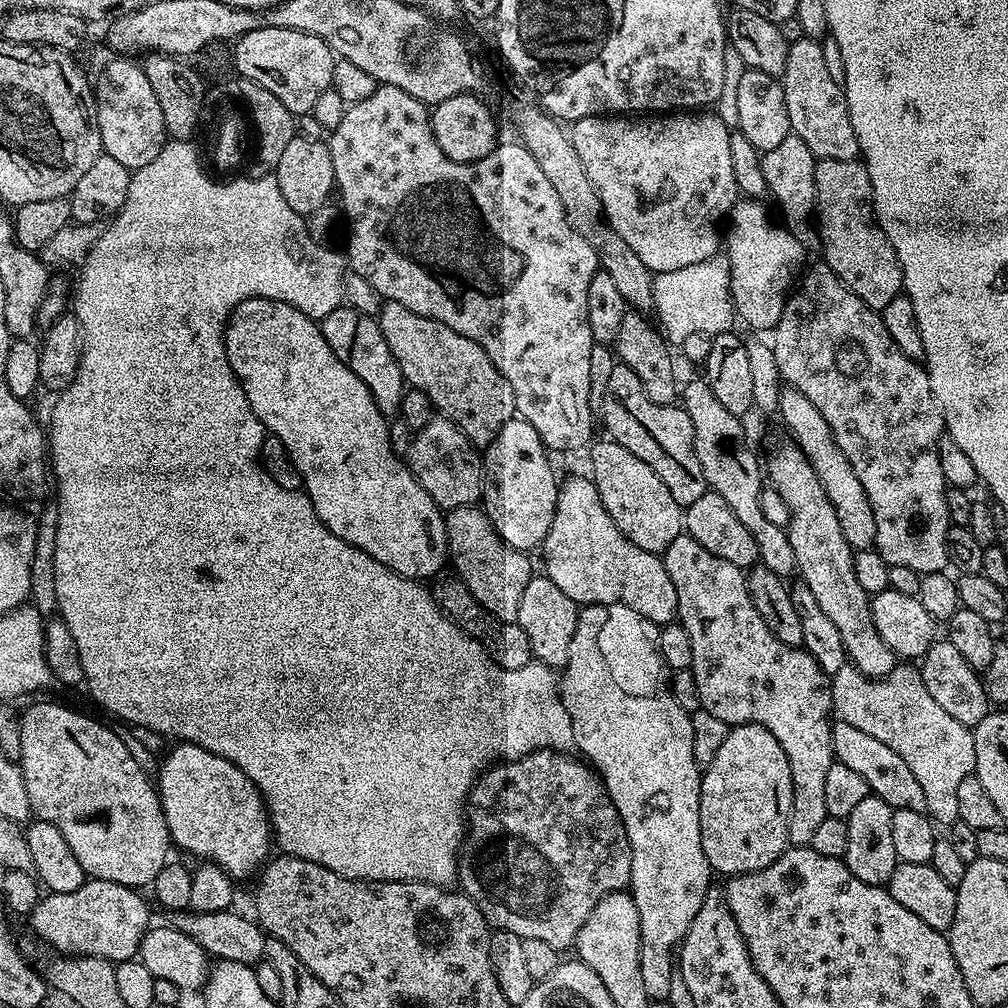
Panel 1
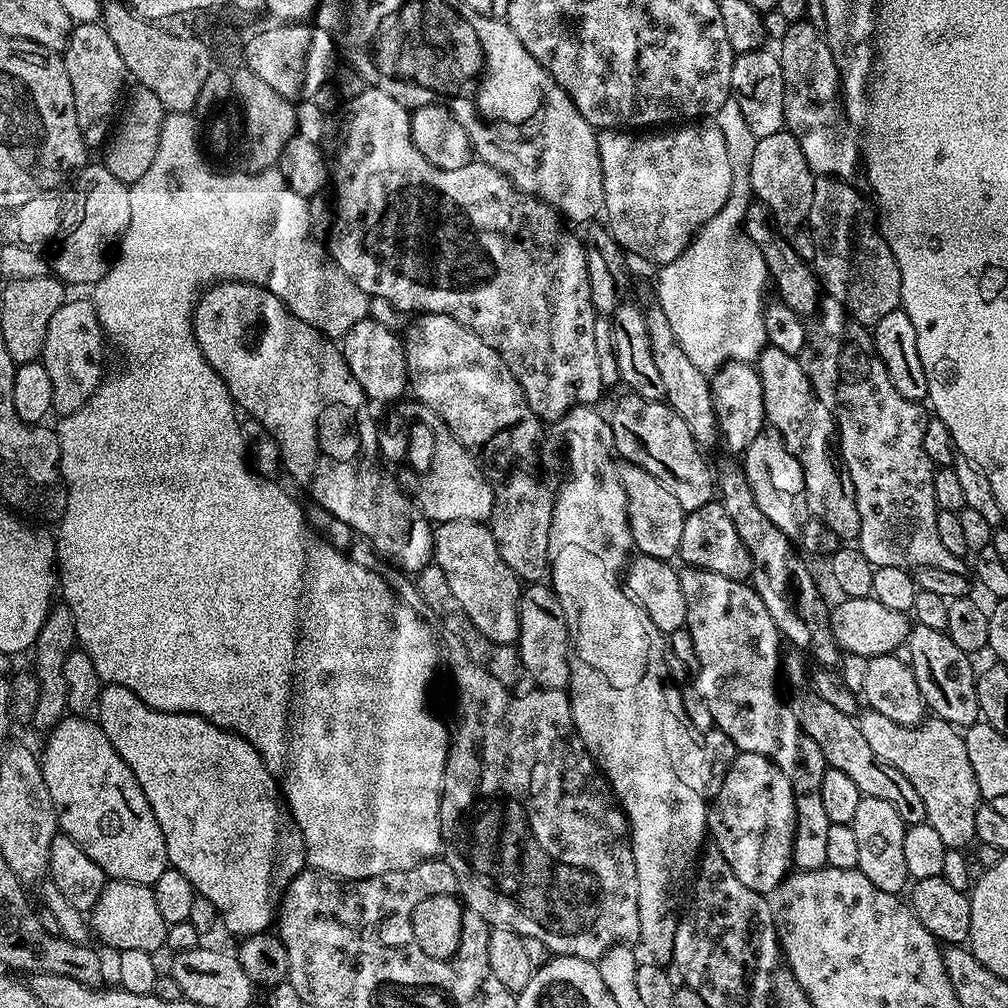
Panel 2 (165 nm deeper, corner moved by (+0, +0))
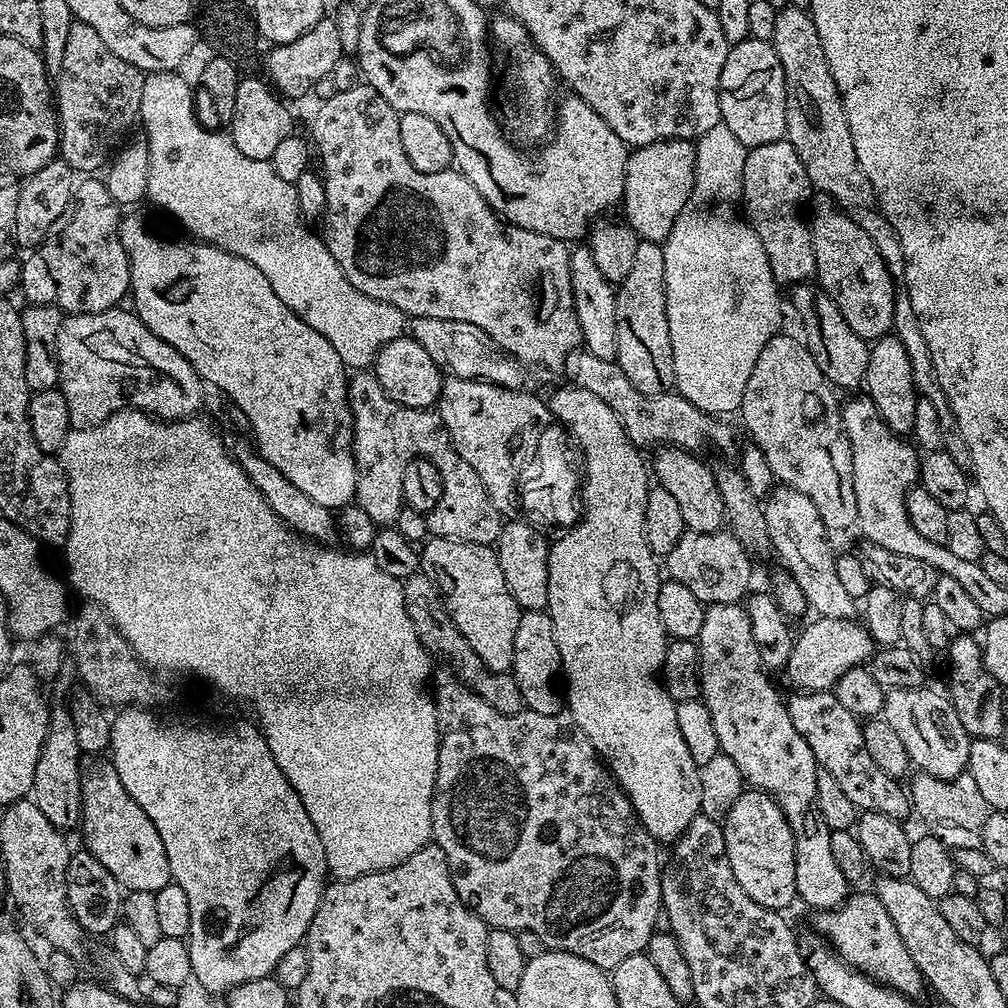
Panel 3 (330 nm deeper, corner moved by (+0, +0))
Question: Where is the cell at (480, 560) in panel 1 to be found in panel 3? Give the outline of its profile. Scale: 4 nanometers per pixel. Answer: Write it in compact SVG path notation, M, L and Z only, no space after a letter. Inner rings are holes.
M432 536L419 549L419 571L429 576L444 602L449 618L458 626L462 638L470 642L470 650L495 672L511 673L514 662L514 634L522 609L508 593L502 566L495 547L465 540L447 540Z

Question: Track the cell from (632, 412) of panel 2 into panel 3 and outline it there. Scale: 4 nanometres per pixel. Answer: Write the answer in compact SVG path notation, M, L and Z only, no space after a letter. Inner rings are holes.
M664 446L659 449L660 452L657 454L653 460L650 460L650 468L654 473L654 480L659 487L665 488L666 490L670 490L670 494L676 501L678 501L678 506L682 510L682 518L684 519L684 527L689 532L719 532L721 529L725 527L726 521L724 518L724 503L722 502L722 494L718 494L718 482L716 481L715 471L710 467L707 468L706 465L703 464L702 461L699 460L699 455L693 454L691 451L685 450L683 448L677 448L675 446Z

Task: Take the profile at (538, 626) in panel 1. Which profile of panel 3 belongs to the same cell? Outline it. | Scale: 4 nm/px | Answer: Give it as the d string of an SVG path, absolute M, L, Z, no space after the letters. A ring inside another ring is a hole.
M521 611L518 630L514 634L514 662L511 675L515 676L522 690L524 708L538 714L558 714L565 707L562 695L562 665L558 642L554 638L554 622L547 611Z

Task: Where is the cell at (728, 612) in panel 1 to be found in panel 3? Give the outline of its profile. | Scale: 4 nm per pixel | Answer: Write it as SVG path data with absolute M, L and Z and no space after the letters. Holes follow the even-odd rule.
M743 603L709 604L704 609L702 630L698 637L700 650L700 694L704 705L710 710L714 721L714 734L718 734L720 751L734 761L734 766L742 770L742 778L753 789L768 793L778 802L790 830L794 834L794 882L797 897L812 907L812 910L831 910L843 904L850 895L850 882L834 862L834 849L830 846L832 829L826 826L816 805L818 782L814 750L806 746L806 738L794 730L785 697L768 681L758 646L754 646L754 634L750 632L748 609Z

